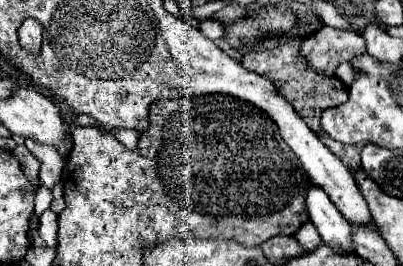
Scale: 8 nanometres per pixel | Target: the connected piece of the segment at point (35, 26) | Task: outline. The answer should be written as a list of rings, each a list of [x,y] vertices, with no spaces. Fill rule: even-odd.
[[[27,18],[21,28],[19,28],[19,42],[31,50],[31,52],[37,52],[39,46],[41,46],[41,24],[33,18]]]

